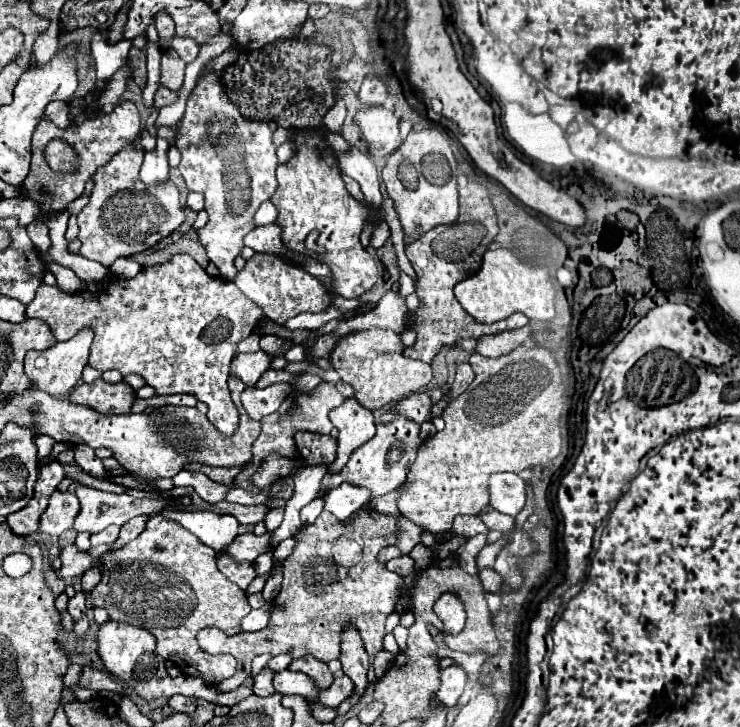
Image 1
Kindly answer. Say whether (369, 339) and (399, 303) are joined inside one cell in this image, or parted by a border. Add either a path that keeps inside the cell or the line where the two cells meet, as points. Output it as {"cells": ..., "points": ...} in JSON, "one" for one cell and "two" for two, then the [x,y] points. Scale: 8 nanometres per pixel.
{"cells":"two","points":[[337,339],[343,338],[344,336],[351,334],[352,332],[373,330],[374,328],[392,329],[394,332],[397,332],[400,335]]}

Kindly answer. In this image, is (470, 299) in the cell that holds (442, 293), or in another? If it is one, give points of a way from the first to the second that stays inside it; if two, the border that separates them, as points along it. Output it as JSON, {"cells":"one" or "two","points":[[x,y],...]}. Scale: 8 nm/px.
{"cells":"two","points":[[488,250],[484,254],[480,269],[454,286],[453,291],[456,300],[473,319],[481,323],[493,324],[511,316],[514,312],[523,314]]}

